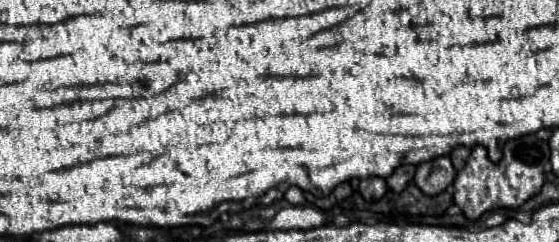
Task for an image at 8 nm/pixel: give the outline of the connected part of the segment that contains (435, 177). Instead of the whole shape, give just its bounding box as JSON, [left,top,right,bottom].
[414,155,456,195]

